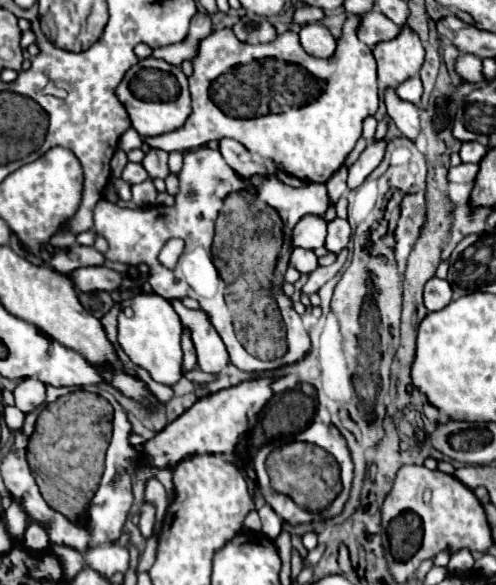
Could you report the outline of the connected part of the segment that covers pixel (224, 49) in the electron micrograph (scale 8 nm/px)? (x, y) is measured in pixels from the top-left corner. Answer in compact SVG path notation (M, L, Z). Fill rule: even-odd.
M352 16L344 24L344 36L338 40L336 54L328 60L312 60L298 40L298 34L284 32L274 38L274 42L266 44L244 44L240 42L230 28L216 30L206 36L198 54L192 58L194 72L188 78L192 90L192 114L186 124L168 134L160 134L154 138L146 138L148 146L160 148L166 152L186 152L204 146L208 140L232 138L244 144L252 154L272 160L278 170L296 176L308 182L328 182L328 178L344 164L346 156L352 152L354 144L362 134L362 120L366 116L376 114L378 110L378 78L376 78L376 62L372 50L362 44L356 36L356 26L360 16ZM278 58L282 62L290 62L292 66L302 66L312 78L314 86L318 86L318 94L310 98L310 102L302 102L302 106L288 106L286 110L270 110L268 102L280 102L280 92L270 94L268 90L256 90L258 82L240 82L234 86L224 86L224 76L232 68L248 66L252 62L262 62Z

